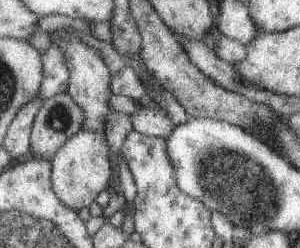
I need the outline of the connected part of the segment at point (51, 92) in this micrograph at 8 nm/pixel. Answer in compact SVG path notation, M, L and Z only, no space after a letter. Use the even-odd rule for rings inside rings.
M52 44L42 55L44 80L39 99L49 99L58 94L67 94L70 88L70 69L66 64L66 54L61 46Z

